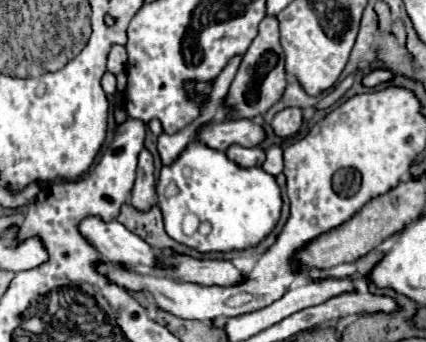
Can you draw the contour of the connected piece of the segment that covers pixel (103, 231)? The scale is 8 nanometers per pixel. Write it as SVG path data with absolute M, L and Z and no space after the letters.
M85 216L79 224L81 236L107 260L131 268L155 268L157 258L151 246L137 234L129 232L117 220L105 222L97 216Z

